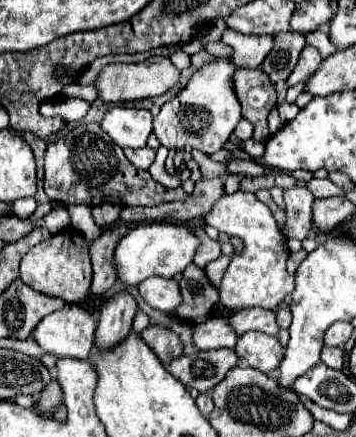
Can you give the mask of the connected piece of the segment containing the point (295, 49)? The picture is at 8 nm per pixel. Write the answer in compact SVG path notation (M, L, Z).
M293 31L275 35L275 47L263 61L263 71L269 75L273 85L285 81L291 75L303 47L305 47L303 35L295 35Z

